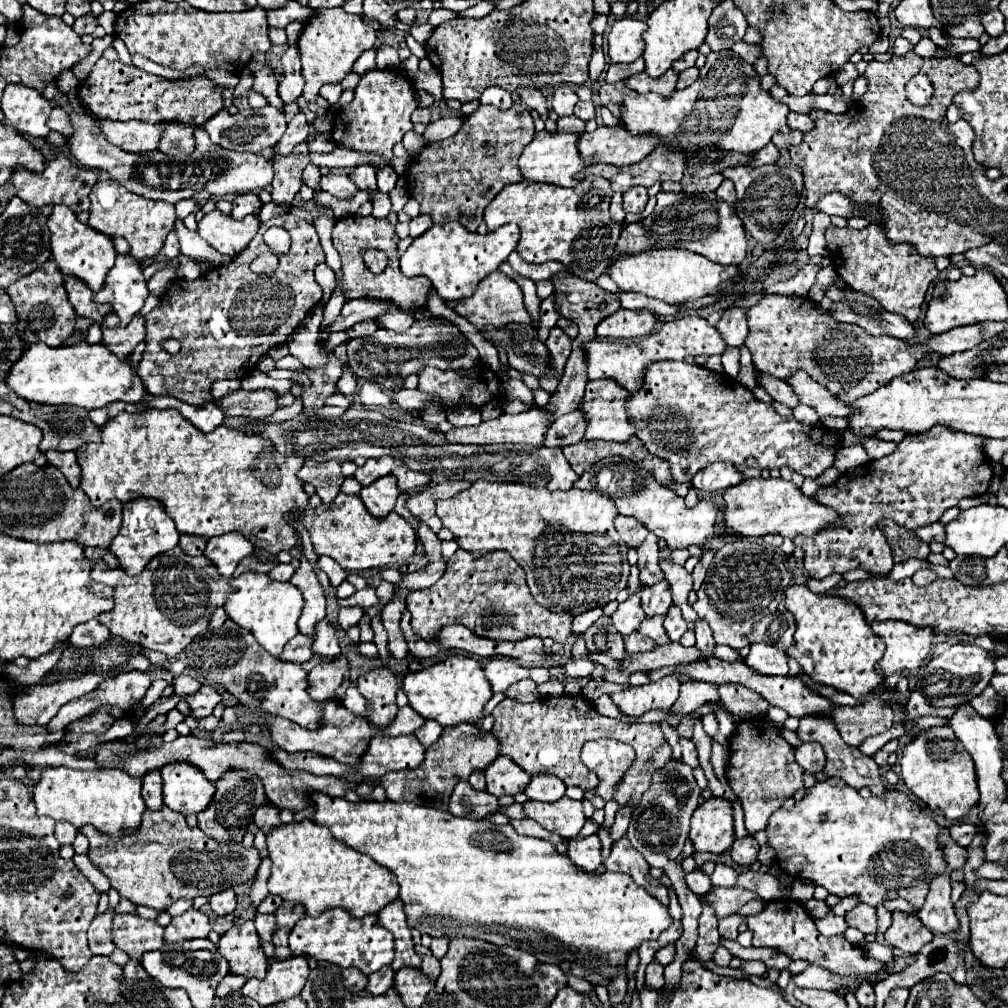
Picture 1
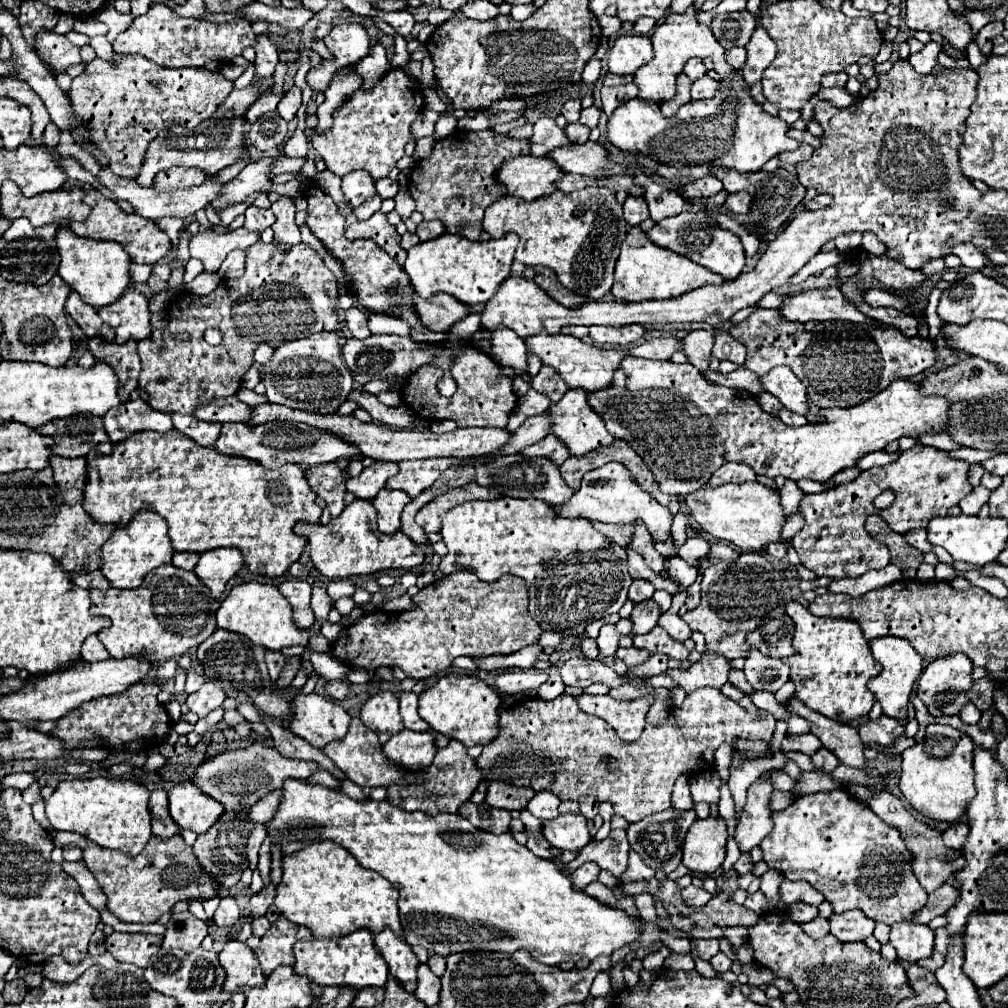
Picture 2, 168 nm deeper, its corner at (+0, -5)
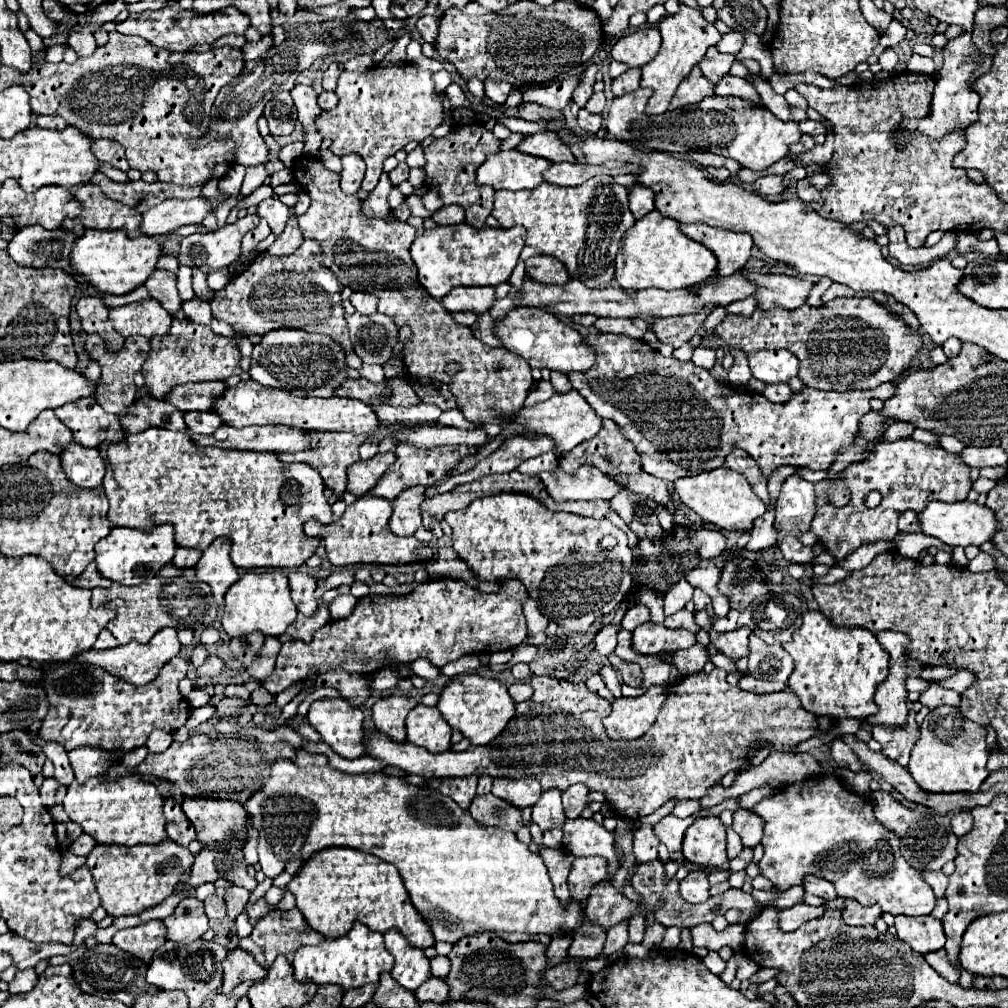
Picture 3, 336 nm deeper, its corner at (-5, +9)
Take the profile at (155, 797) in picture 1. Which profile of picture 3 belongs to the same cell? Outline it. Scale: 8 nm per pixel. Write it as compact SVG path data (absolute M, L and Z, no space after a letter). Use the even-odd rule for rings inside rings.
M166 798L164 816L166 816L166 832L176 844L188 846L196 838L196 832L194 832L190 820L184 816L180 804L174 798Z

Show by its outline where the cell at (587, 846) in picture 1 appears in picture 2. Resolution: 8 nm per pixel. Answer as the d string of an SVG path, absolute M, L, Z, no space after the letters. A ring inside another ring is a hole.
M585 862L579 870L575 870L571 874L571 882L573 882L573 888L575 890L583 890L587 884L595 882L599 876L599 866L595 862Z

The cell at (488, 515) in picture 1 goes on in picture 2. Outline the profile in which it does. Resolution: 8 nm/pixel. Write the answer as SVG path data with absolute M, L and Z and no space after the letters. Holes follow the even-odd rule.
M499 498L499 500L475 500L465 502L443 514L441 528L443 542L447 546L447 556L441 560L439 570L443 574L453 574L459 570L475 572L483 582L495 582L501 574L513 574L527 582L529 588L529 614L539 622L543 630L561 632L565 636L581 636L585 628L601 620L603 616L615 614L627 602L627 592L633 578L627 572L627 552L617 544L611 544L601 532L597 532L585 518L559 518L543 500L519 500L519 498ZM601 548L613 548L615 552L597 552Z

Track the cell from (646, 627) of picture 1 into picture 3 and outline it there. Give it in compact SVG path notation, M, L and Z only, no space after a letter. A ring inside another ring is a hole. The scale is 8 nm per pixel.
M644 622L632 632L632 646L640 654L674 652L676 648L690 648L696 644L694 632L670 630L664 624Z

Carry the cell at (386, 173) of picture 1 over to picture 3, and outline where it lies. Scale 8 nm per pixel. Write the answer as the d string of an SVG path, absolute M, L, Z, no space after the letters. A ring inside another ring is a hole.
M400 162L388 176L390 176L390 182L392 182L394 186L398 186L398 184L404 182L404 180L408 180L408 166L406 166L406 162Z

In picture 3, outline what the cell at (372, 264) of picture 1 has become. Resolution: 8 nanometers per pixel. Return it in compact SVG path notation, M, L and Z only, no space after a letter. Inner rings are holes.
M300 156L296 160L294 178L312 198L308 212L298 216L298 226L302 228L304 238L320 240L326 256L324 264L332 268L344 286L378 296L378 310L388 314L398 328L404 324L412 328L412 340L404 354L404 366L410 380L428 378L446 382L464 418L474 426L508 426L512 416L522 408L534 382L528 362L506 348L486 348L468 326L454 322L440 300L428 296L418 282L418 270L408 252L416 238L416 230L396 218L386 222L360 216L360 198L342 194L340 176L324 168L314 156ZM448 362L460 364L458 374L444 374Z

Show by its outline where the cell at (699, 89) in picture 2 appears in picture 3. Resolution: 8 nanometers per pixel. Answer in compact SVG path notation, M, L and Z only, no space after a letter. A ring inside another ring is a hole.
M722 76L722 80L718 84L714 84L714 94L718 96L740 96L746 100L752 100L752 104L760 104L760 98L756 94L756 90L752 90L752 84L746 82L744 78L736 78L736 76Z

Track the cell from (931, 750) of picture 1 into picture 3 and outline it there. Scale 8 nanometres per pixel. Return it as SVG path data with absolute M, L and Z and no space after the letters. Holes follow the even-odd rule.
M942 706L924 718L920 738L910 754L908 772L914 782L928 792L976 792L988 776L988 754L984 726L968 720L954 706Z

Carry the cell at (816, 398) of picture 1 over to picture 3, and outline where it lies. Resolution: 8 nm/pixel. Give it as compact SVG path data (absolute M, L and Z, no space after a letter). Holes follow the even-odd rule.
M788 350L748 352L752 376L768 384L788 384L798 374L798 358Z

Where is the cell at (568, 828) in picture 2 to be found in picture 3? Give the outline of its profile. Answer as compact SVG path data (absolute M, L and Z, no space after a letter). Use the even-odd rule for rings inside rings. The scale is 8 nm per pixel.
M574 818L564 822L564 840L568 852L574 856L604 856L608 860L608 880L618 868L618 858L614 850L614 836L594 818Z

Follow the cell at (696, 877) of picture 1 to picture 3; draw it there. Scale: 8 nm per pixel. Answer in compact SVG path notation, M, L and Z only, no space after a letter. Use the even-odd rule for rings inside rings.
M702 870L688 872L688 876L680 882L682 898L692 902L692 904L706 902L710 898L708 890L710 890L710 884L708 884L708 878L706 878L706 872L702 872Z

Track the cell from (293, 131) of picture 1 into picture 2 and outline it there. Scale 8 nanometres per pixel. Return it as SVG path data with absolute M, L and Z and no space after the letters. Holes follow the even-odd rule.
M261 158L259 162L249 162L231 182L223 186L223 198L215 198L215 202L211 202L213 210L221 212L227 206L241 204L255 192L265 192L269 184L267 176L271 162L275 162L275 158Z

